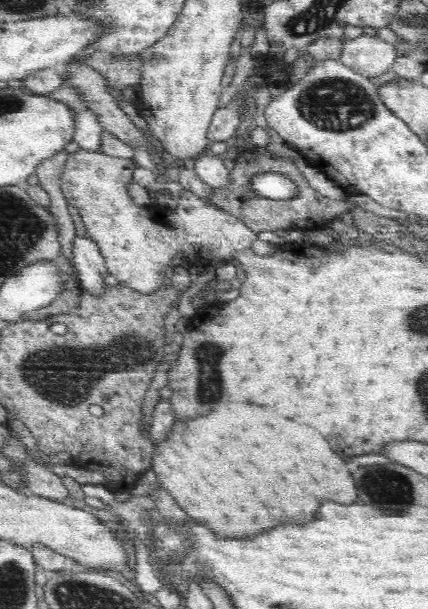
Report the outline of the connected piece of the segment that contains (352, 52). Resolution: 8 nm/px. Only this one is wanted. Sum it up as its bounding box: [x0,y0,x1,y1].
[340,33,397,77]

